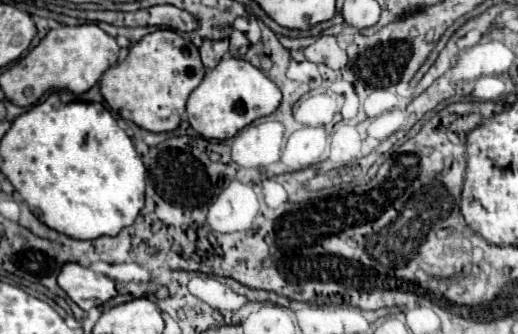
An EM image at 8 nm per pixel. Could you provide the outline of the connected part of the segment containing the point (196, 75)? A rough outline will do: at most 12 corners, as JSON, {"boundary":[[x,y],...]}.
{"boundary":[[172,29],[102,75],[122,119],[174,131],[206,69]]}

